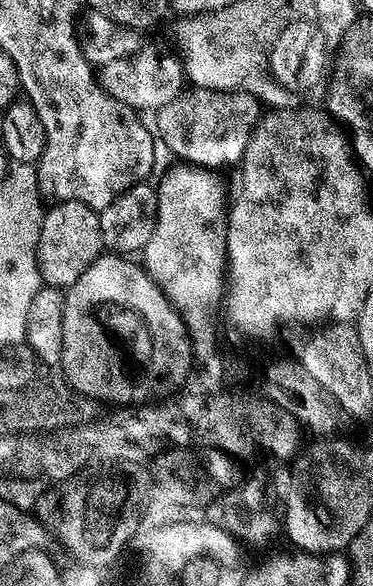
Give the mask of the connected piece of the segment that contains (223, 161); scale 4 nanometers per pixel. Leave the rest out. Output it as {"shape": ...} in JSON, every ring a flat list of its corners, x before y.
{"shape":[[193,88,182,91,167,106,156,109,155,116,155,132,160,143,165,143,181,159,178,161,198,168,222,170,228,164,240,165,253,129,263,116,263,105,246,92]]}

